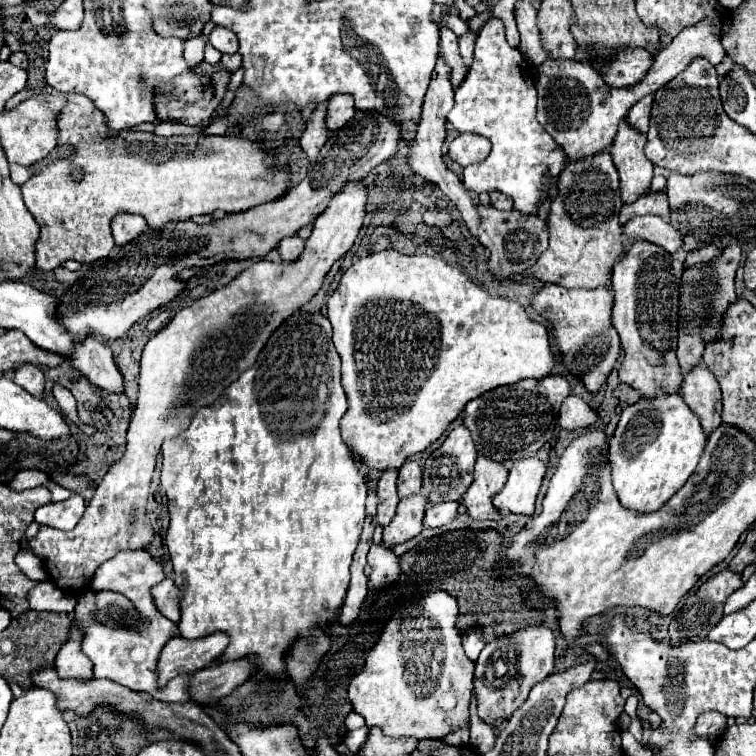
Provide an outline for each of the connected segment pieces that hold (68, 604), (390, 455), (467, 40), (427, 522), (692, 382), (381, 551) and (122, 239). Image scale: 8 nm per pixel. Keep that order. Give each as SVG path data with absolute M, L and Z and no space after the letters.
M42 581L38 587L28 593L28 603L34 611L54 611L54 613L66 613L72 617L76 599L58 589L52 581Z
M386 249L386 251L372 253L356 263L352 263L346 269L346 273L342 275L338 289L328 299L328 319L334 327L334 345L342 359L342 385L344 385L344 391L346 391L346 397L350 403L350 409L346 411L346 415L342 419L342 437L344 437L346 445L352 449L352 457L360 463L366 463L370 469L376 469L376 471L386 471L386 469L398 471L406 459L426 451L432 443L436 443L444 435L448 425L464 411L468 401L480 397L482 393L486 393L490 389L496 389L500 385L512 385L520 379L528 379L528 377L542 379L552 371L552 367L556 363L556 357L550 351L548 333L546 333L544 325L530 321L520 303L516 303L514 299L508 299L508 297L488 295L482 287L472 283L464 275L462 269L452 267L438 257L428 257L428 255L404 255L404 253Z
M484 23L480 26L478 31L468 31L464 33L462 37L458 37L458 45L460 45L460 55L464 59L464 63L470 67L472 63L472 53L474 53L474 41L476 41L476 35L480 33L480 30L484 26Z
M446 503L446 505L428 505L426 515L424 515L424 527L434 529L434 527L444 527L456 517L458 503Z
M700 363L692 367L690 373L686 373L682 385L682 397L686 405L692 409L692 413L698 415L706 437L710 437L712 431L722 425L720 419L722 397L720 397L720 387L716 385L712 373L708 373L706 365Z
M372 545L368 553L368 565L372 567L372 573L370 573L372 591L384 591L390 585L400 581L402 569L394 551L384 549L382 545Z
M118 213L112 217L112 235L116 245L126 245L132 239L136 239L146 229L146 219L140 215L130 213Z

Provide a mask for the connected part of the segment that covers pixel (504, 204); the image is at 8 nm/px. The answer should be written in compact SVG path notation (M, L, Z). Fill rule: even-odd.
M496 191L496 193L490 193L490 203L492 203L492 207L496 207L496 209L512 209L512 199L508 197L508 195L504 195L504 193L500 193L500 191Z

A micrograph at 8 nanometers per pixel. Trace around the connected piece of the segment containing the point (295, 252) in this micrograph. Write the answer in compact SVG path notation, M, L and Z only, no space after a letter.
M298 235L288 237L288 239L280 241L278 251L280 251L280 257L282 257L284 263L294 263L304 251L304 239L300 239Z

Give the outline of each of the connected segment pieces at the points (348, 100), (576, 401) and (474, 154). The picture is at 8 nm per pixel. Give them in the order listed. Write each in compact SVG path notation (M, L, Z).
M332 95L328 99L328 117L326 117L326 125L328 129L340 129L344 127L356 113L354 107L354 99L350 95Z
M566 397L562 409L560 409L560 427L566 431L576 431L576 429L586 429L592 427L598 421L598 415L580 399L580 397Z
M460 133L448 149L448 157L458 163L460 167L466 167L470 163L480 163L490 155L492 145L486 137L472 135L472 133Z

